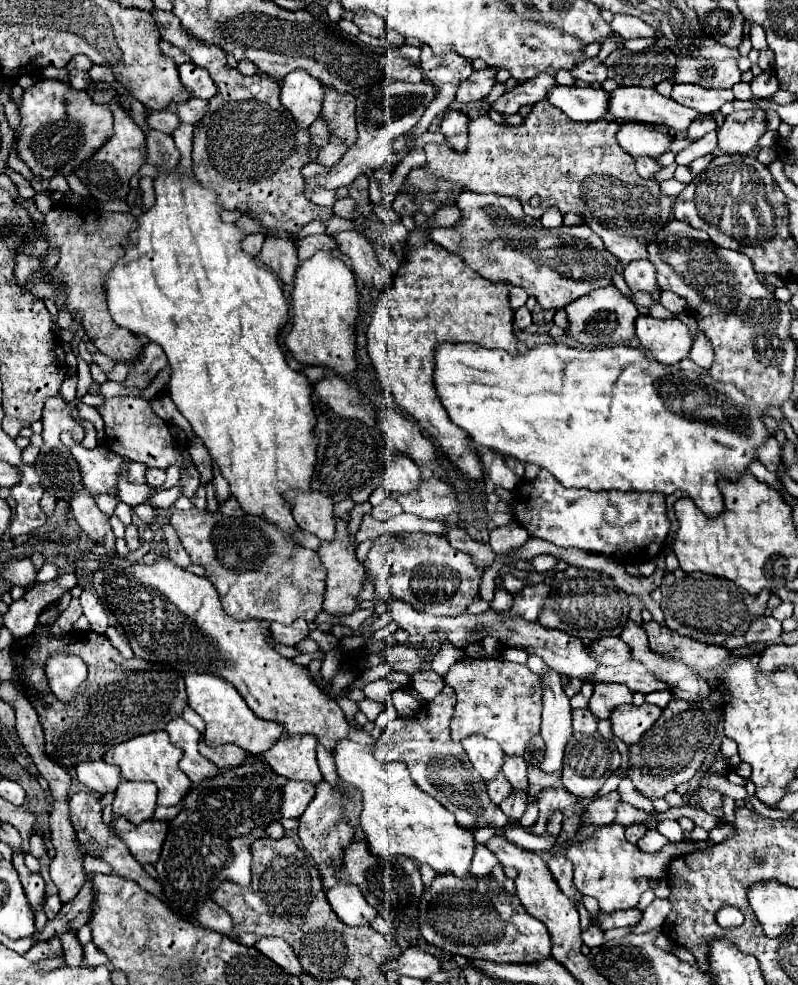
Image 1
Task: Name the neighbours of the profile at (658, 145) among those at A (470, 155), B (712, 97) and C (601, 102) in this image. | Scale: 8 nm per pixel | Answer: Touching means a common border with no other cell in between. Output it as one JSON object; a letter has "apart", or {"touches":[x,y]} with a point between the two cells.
{"A":{"touches":[620,145]},"B":"apart","C":"apart"}

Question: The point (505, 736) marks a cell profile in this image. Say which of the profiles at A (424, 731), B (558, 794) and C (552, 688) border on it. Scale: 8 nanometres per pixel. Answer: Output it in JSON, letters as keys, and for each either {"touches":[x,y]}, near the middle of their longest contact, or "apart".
{"A":{"touches":[453,710]},"B":"apart","C":{"touches":[542,704]}}

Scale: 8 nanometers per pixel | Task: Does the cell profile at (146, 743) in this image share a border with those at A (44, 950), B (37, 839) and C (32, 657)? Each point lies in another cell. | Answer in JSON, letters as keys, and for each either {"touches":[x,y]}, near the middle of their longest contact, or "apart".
{"A":"apart","B":"apart","C":{"touches":[131,739]}}

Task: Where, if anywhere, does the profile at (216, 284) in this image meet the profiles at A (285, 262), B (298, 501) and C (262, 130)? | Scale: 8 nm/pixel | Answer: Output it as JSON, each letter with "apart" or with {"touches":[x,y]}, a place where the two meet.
{"A":{"touches":[271,272]},"B":{"touches":[291,503]},"C":{"touches":[208,189]}}

